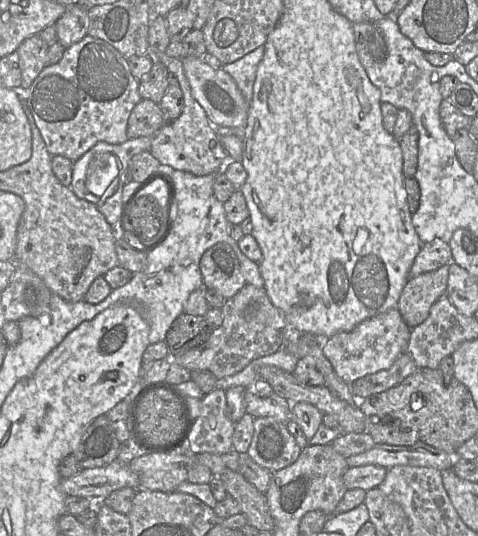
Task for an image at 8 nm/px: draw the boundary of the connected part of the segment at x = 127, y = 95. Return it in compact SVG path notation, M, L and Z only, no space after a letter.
M86 35L79 42L65 49L62 59L54 64L47 65L38 77L34 80L31 87L28 90L23 90L21 87L17 90L30 110L35 124L38 127L40 134L45 142L46 148L50 155L61 155L67 157L71 161L75 162L81 156L83 156L89 149L91 149L98 142L106 142L109 144L121 144L126 142L129 137L127 135L127 123L129 116L133 108L140 102L141 96L139 94L139 80L137 80L131 73L129 68L128 59L125 58L115 47L108 42Z

